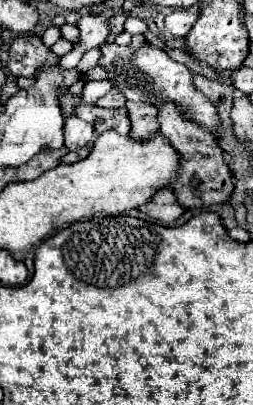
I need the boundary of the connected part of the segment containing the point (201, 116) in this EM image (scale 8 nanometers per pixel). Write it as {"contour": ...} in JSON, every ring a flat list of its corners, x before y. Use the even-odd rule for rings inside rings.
{"contour":[[105,43,99,47,103,51,103,59,99,65,103,65,109,73,109,79,113,85,119,85,123,95,129,101,147,101,151,103,151,93,161,93,163,97,179,103,184,115,199,123,203,129,215,133,219,127,219,117,215,107,209,103,209,99,193,87,193,75,183,63,175,63,167,57,165,51,145,45,141,49,131,49,131,47,119,47,115,43]]}

